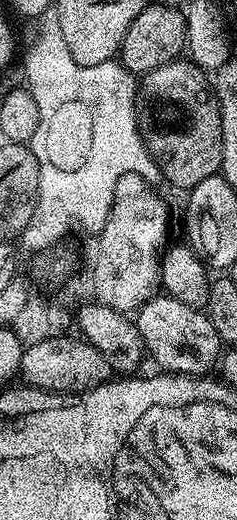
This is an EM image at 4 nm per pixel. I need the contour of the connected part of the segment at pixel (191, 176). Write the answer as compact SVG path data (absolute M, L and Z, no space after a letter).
M174 61L143 76L139 83L139 122L164 182L191 189L199 181L207 181L207 177L220 172L221 107L210 76L192 61Z

